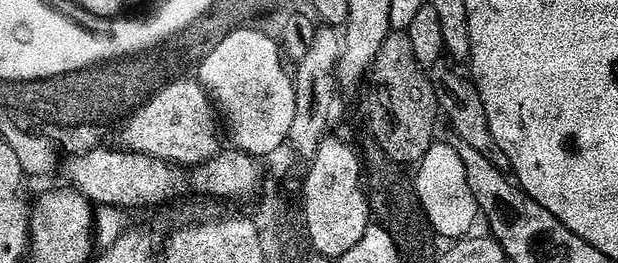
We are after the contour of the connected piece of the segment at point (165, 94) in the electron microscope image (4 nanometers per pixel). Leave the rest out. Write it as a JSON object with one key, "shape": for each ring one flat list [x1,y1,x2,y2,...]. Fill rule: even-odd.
{"shape":[[181,78,171,80,157,92,152,93,146,101,133,109,121,121,122,124,122,144,123,149,132,152,144,152,148,156,154,156,158,160,167,160,170,164,179,166,197,166,205,160,211,160,220,151,218,145,218,128,214,125,216,120,216,108,212,103,207,91,194,78]]}

